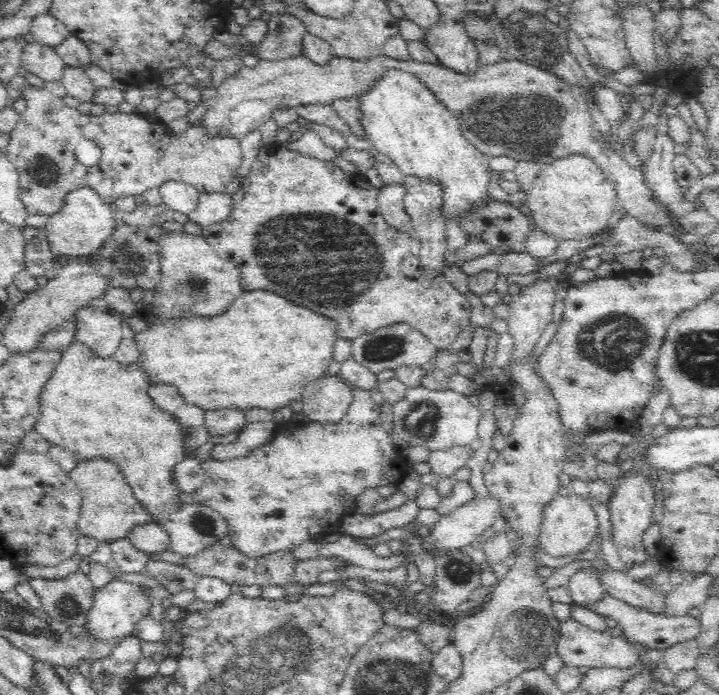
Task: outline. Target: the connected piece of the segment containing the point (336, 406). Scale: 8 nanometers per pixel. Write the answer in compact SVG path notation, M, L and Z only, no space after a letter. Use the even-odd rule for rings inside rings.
M323 375L306 386L301 397L301 412L308 421L337 423L352 402L351 388L338 375Z

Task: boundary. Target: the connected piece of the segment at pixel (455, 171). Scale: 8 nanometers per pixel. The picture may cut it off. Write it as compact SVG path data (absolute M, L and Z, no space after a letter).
M388 66L374 79L370 79L369 83L366 83L354 96L358 99L359 124L362 125L363 138L374 146L377 153L391 158L407 177L440 178L445 186L444 209L449 218L452 214L462 214L462 210L466 210L470 204L486 196L489 162L492 156L479 151L465 134L462 134L457 116L418 75Z

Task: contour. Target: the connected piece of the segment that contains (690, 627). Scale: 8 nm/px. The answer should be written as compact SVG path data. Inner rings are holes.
M608 591L604 592L602 598L599 597L599 600L596 600L594 603L574 603L572 601L570 605L580 605L580 607L586 607L586 609L605 618L613 618L623 630L624 636L633 642L639 641L643 643L647 648L664 650L669 646L674 646L676 643L695 639L696 634L698 634L699 616L697 613L686 615L655 615L648 612L648 610L636 608L630 603L614 597Z

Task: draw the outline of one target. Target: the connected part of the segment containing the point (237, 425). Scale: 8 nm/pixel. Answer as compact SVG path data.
M222 406L212 410L204 409L205 424L210 435L228 434L240 431L247 423L246 408Z

